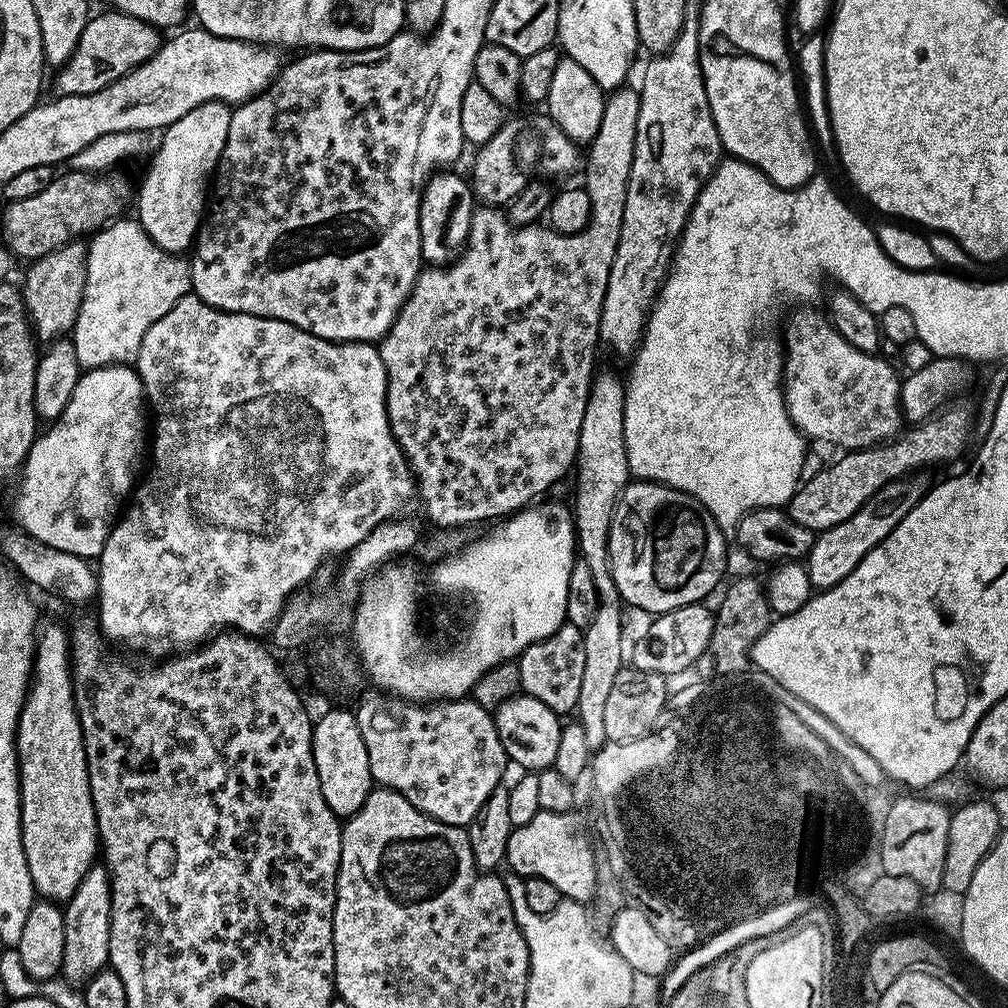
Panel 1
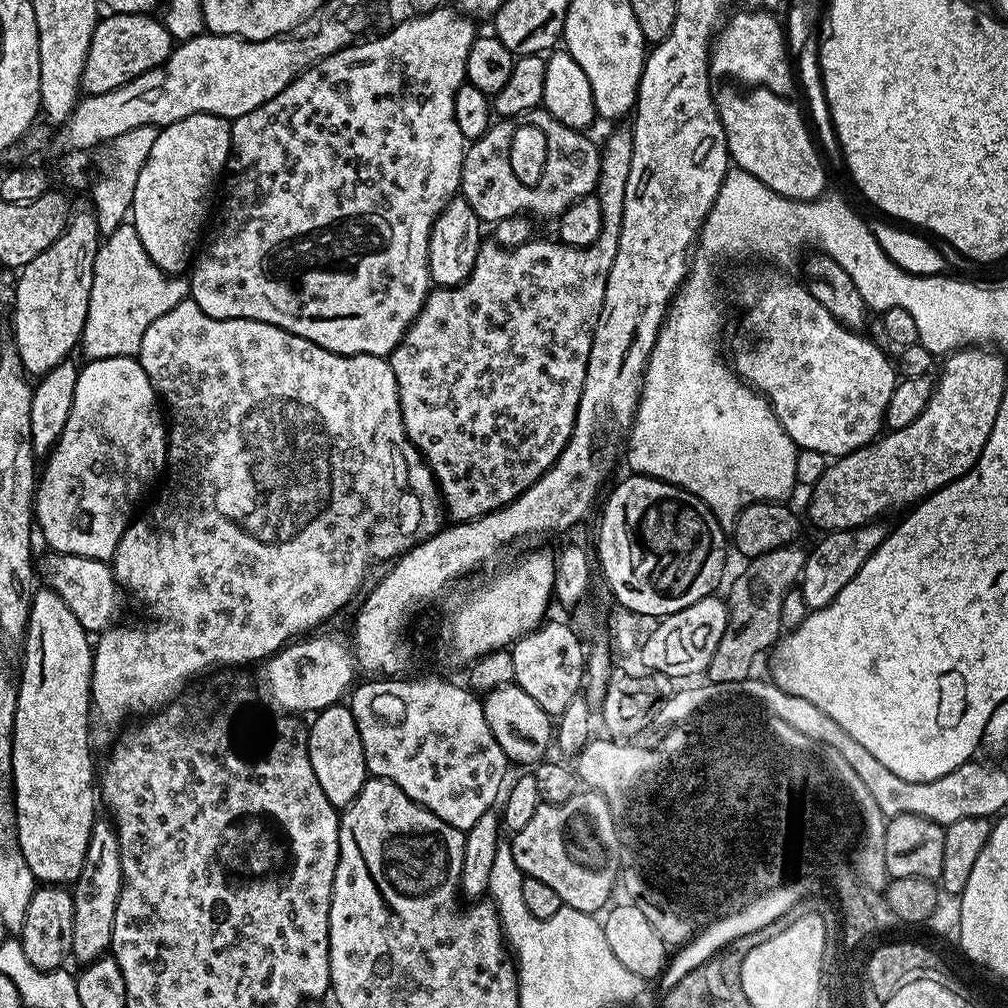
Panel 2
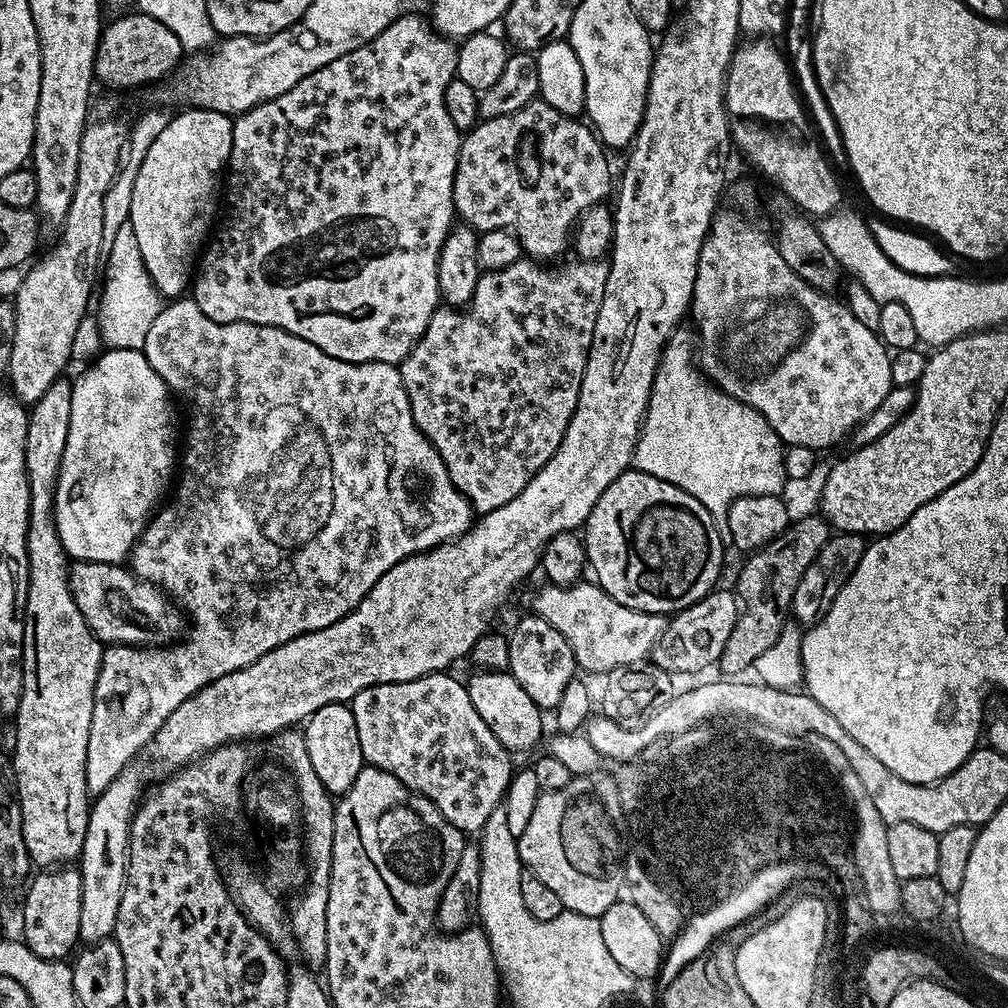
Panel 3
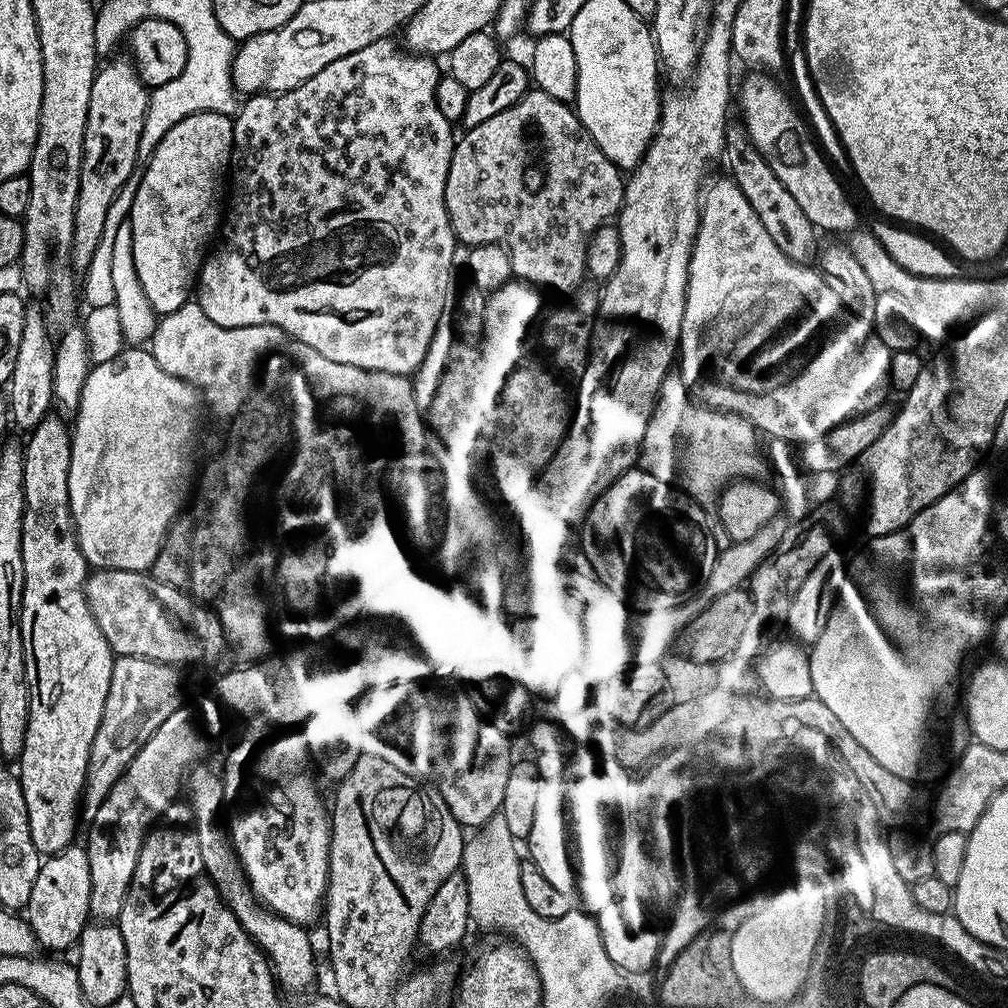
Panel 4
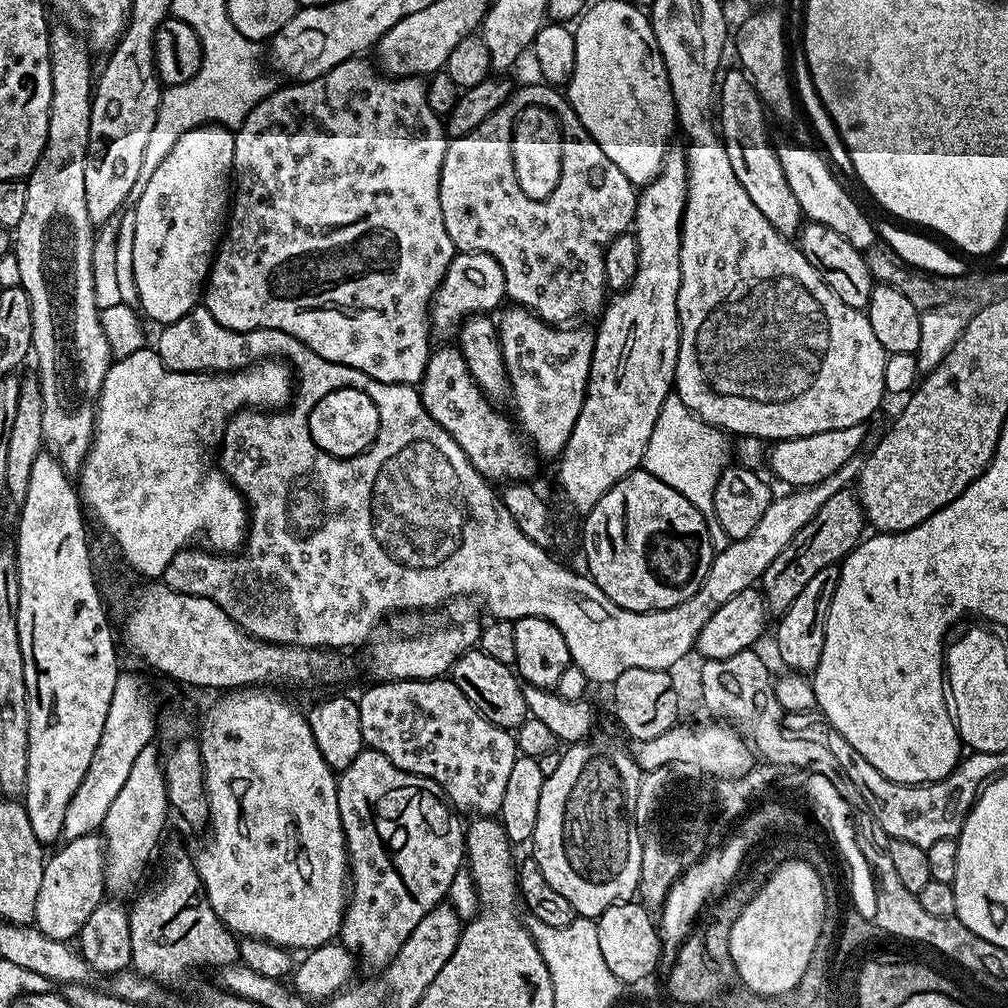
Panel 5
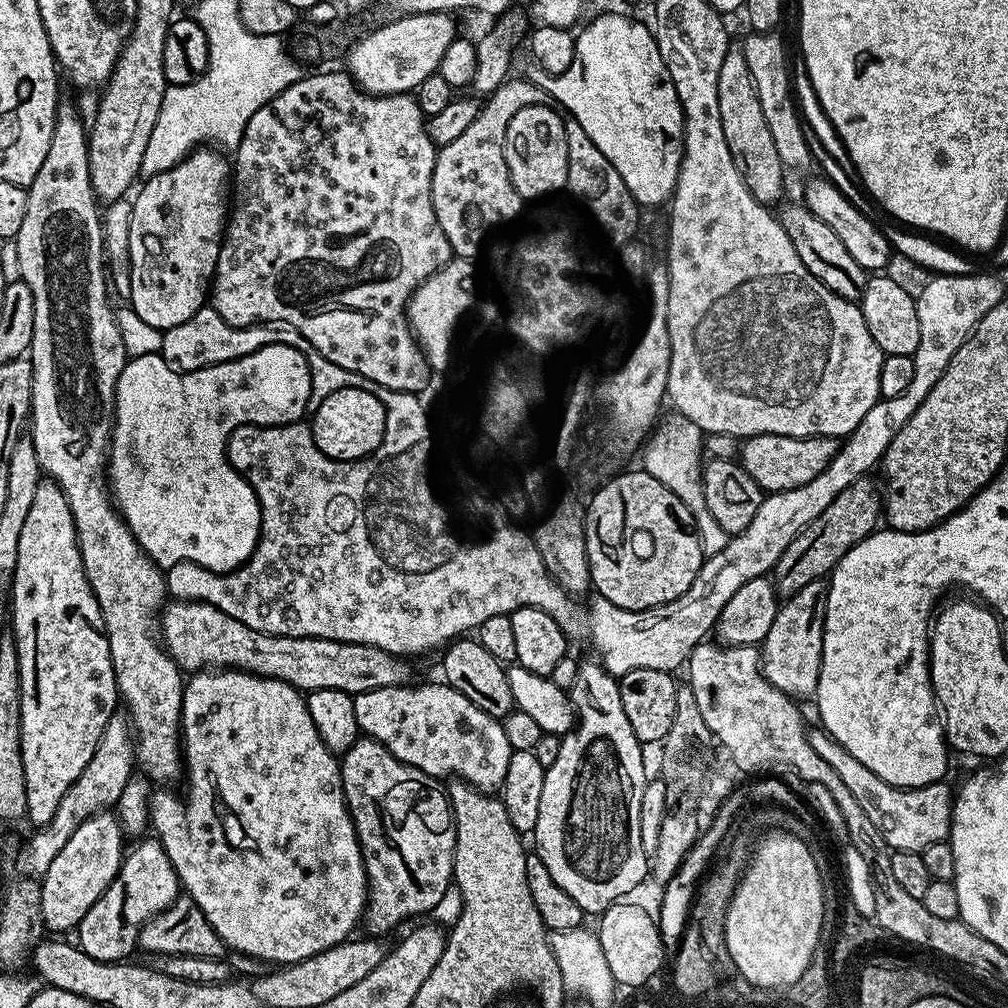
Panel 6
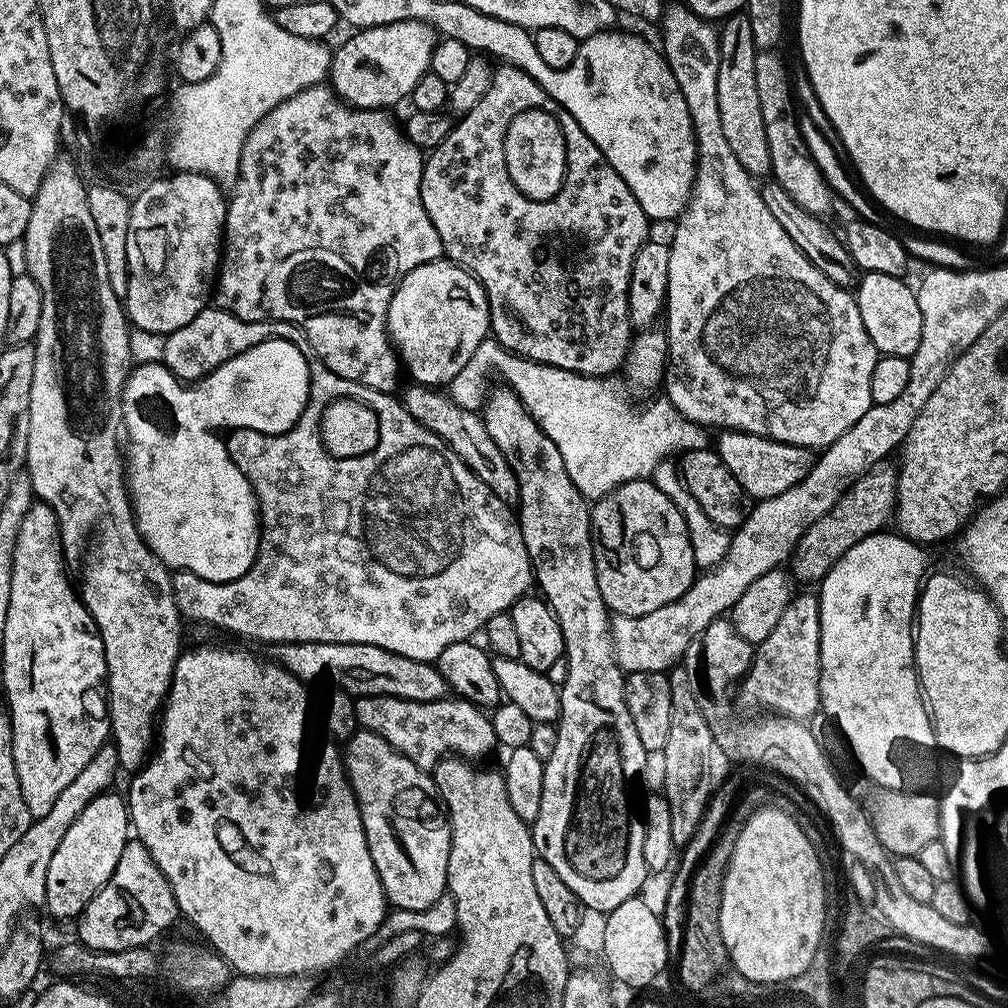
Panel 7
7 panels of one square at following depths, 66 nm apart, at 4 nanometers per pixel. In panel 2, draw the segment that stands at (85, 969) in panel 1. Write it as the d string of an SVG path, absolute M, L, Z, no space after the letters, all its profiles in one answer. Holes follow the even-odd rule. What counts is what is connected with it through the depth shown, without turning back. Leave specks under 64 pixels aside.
M100 818L92 825L90 846L86 846L86 862L82 862L82 874L71 889L74 902L71 959L77 960L77 965L92 964L111 949L114 910L118 910L118 894L121 886L122 858L116 829L111 819Z

